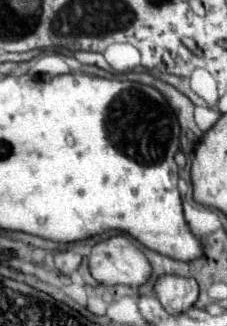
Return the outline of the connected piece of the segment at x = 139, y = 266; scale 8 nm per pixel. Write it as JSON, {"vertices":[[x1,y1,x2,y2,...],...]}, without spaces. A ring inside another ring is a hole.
{"vertices":[[126,235,96,243,88,255,88,267,98,283,128,287,140,287,152,271,146,255]]}

